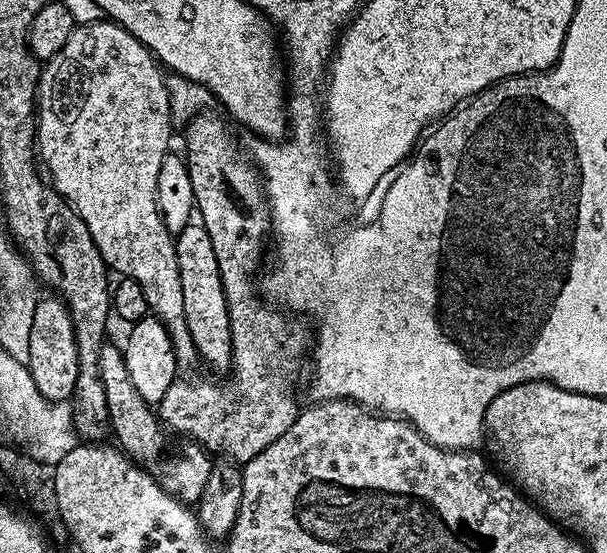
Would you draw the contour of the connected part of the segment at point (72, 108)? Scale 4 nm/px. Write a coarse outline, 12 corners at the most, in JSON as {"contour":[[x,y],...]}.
{"contour":[[75,26],[38,79],[37,158],[111,272],[144,289],[177,370],[163,68]]}

